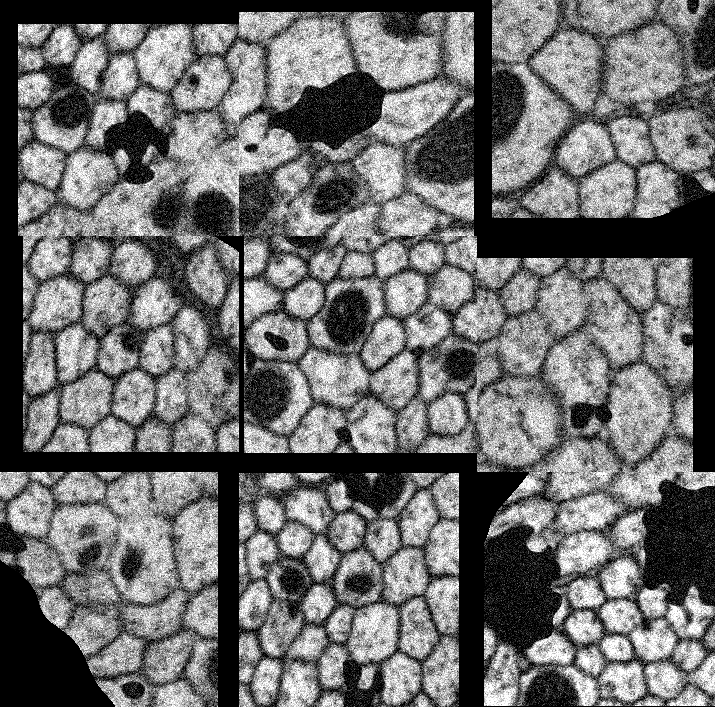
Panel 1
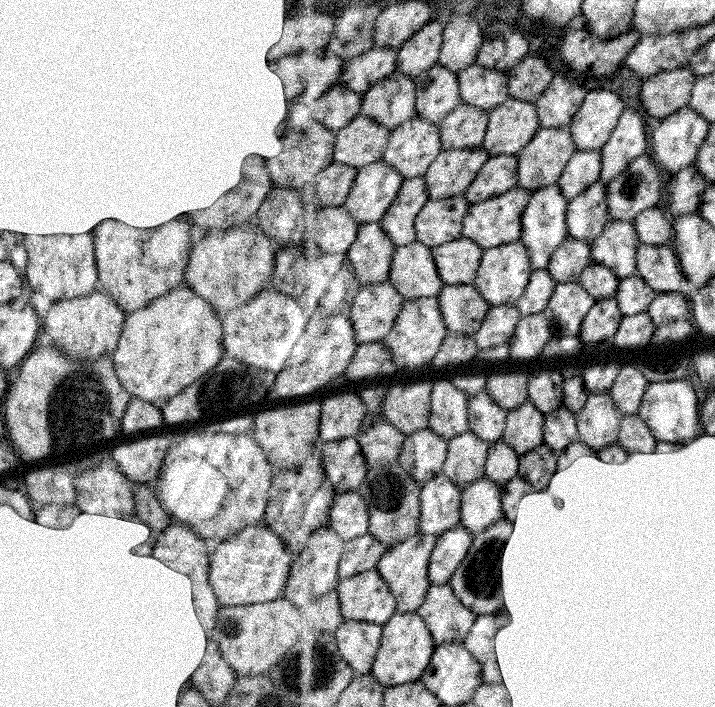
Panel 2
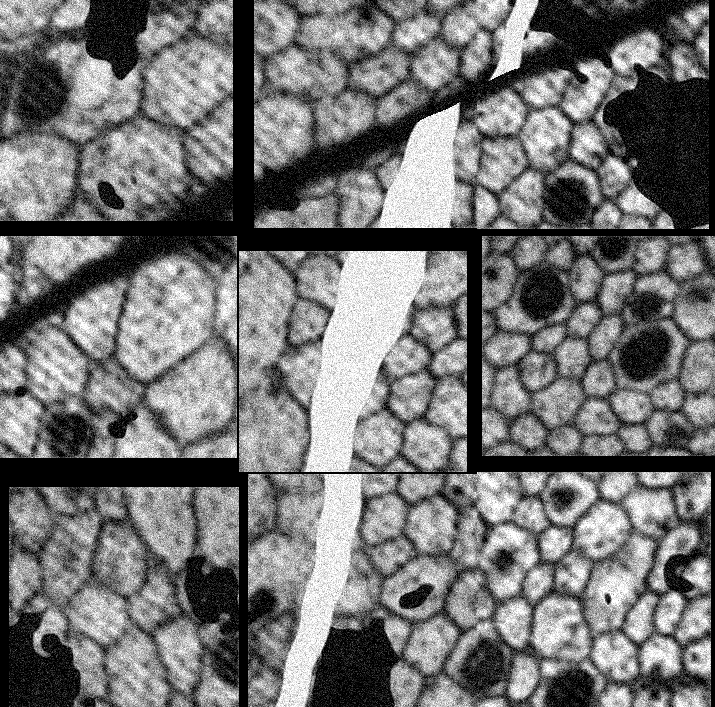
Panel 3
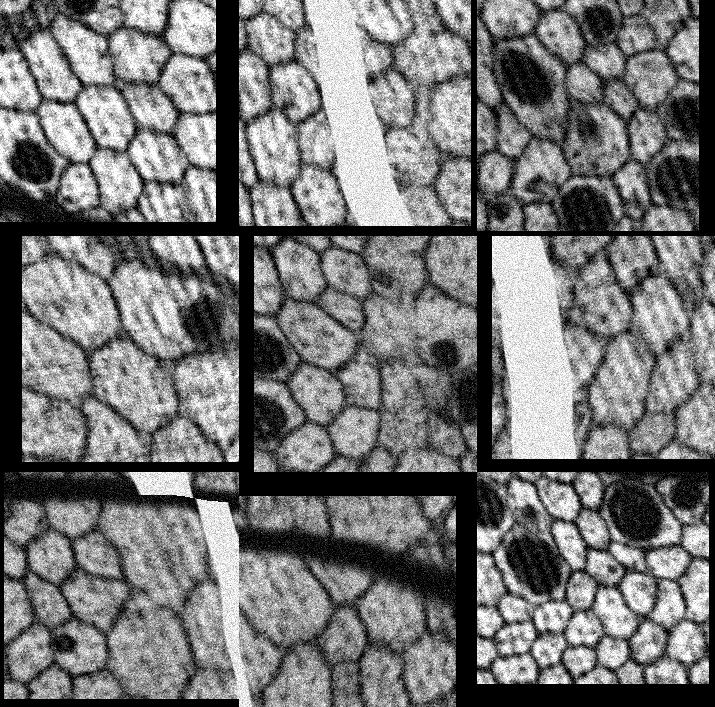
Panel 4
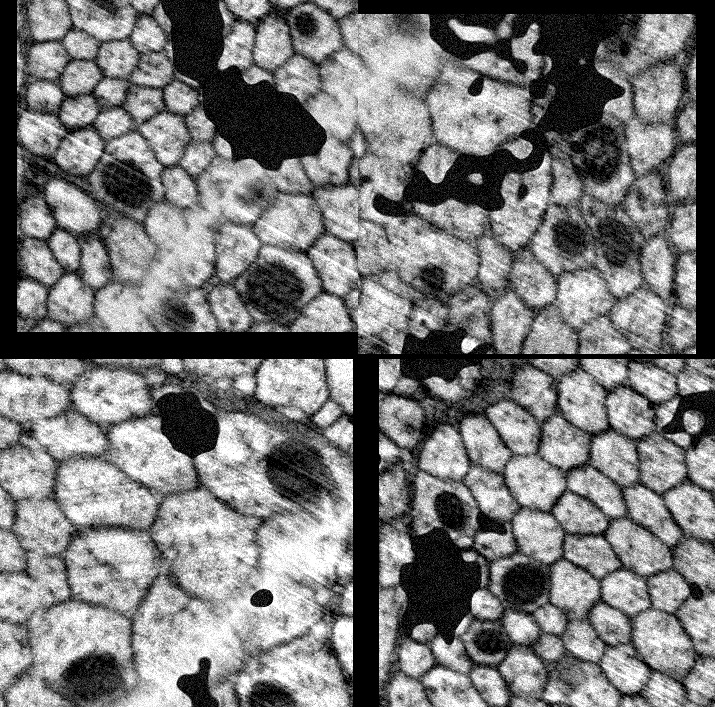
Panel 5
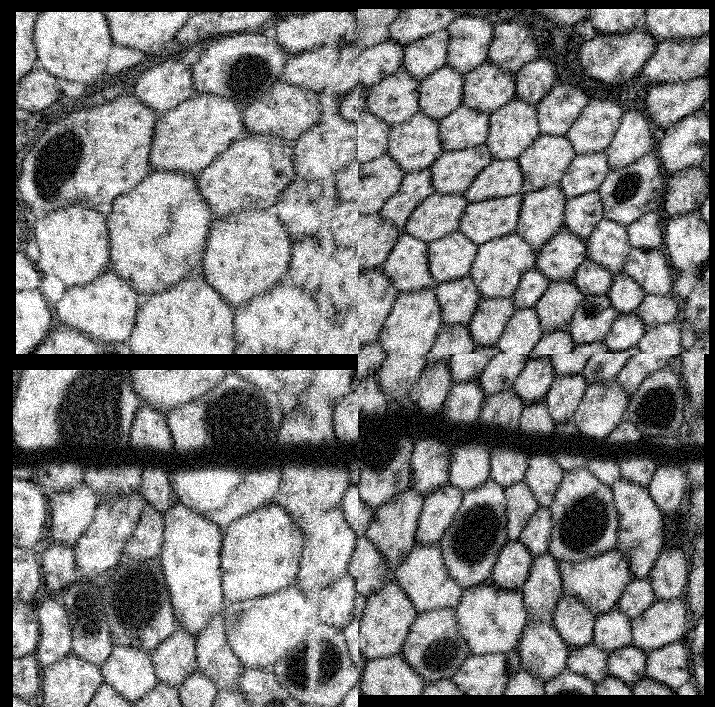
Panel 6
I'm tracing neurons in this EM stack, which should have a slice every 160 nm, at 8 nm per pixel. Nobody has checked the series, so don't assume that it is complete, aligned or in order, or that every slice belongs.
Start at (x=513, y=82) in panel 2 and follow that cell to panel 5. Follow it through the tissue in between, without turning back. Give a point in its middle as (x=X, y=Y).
(x=536, y=392)

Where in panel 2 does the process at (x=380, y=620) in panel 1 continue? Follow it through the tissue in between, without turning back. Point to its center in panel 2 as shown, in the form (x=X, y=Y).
(x=504, y=273)

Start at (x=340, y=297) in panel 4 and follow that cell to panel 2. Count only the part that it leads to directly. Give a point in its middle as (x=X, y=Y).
(x=364, y=553)

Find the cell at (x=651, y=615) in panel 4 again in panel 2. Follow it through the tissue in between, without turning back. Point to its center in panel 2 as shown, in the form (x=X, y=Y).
(x=485, y=418)

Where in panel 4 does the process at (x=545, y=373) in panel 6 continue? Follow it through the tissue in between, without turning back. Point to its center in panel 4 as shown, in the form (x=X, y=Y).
(x=594, y=532)

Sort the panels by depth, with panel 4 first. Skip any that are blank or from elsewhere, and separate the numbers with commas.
4, 3, 5, 1, 6, 2

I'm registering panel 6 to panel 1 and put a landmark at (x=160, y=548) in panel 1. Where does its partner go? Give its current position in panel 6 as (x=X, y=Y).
(x=276, y=592)

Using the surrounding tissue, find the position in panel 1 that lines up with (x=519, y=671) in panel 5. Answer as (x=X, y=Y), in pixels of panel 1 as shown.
(x=281, y=618)

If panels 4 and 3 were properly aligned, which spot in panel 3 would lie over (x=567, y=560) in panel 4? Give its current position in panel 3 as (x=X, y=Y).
(x=611, y=346)

